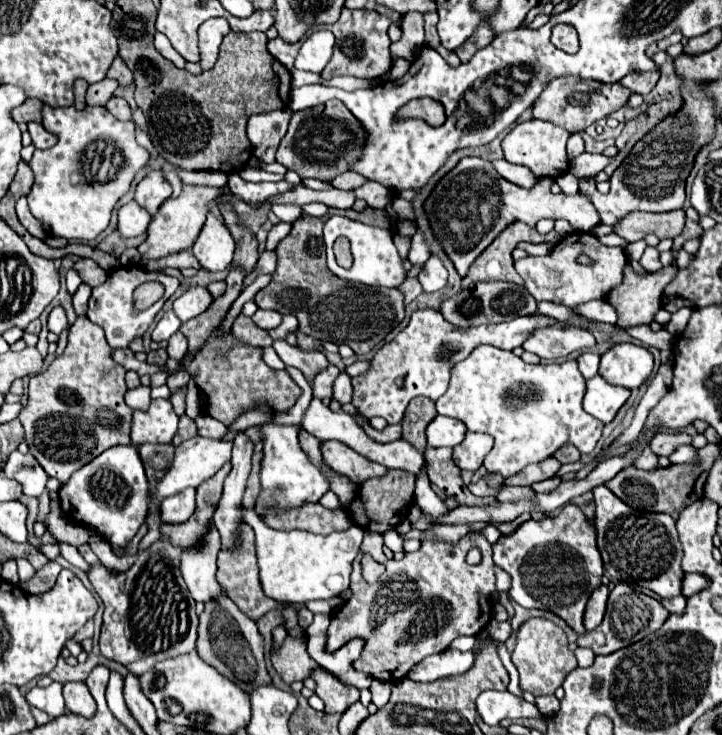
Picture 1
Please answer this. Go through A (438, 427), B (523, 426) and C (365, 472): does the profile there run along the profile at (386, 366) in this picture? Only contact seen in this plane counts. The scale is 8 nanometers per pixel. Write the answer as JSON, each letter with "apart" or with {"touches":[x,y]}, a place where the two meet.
{"A":"apart","B":{"touches":[445,390]},"C":"apart"}

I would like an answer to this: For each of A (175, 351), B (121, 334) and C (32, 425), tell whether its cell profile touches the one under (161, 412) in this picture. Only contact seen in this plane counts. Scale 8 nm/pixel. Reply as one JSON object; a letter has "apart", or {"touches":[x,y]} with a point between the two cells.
{"A":"apart","B":"apart","C":{"touches":[130,426]}}

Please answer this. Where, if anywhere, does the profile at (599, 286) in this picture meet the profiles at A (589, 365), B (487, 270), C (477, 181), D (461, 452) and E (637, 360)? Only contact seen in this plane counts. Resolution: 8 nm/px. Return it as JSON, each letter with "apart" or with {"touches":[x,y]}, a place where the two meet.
{"A":"apart","B":{"touches":[518,273]},"C":{"touches":[582,231]},"D":"apart","E":"apart"}

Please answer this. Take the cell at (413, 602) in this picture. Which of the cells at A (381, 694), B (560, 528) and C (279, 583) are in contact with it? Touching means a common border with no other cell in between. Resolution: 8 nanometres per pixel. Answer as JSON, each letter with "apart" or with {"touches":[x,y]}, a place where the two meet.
{"A":{"touches":[382,680]},"B":{"touches":[500,567]},"C":{"touches":[353,562]}}

